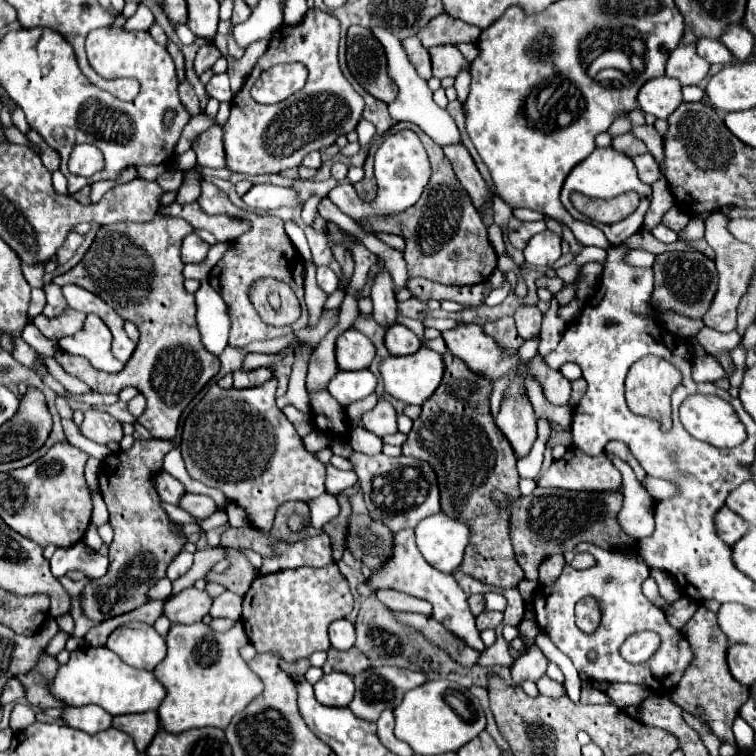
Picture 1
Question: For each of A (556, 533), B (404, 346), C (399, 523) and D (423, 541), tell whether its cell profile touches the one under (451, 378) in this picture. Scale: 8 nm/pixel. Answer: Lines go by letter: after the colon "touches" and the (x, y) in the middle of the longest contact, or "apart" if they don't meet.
A: touches (507, 523)
B: apart
C: touches (435, 474)
D: touches (470, 535)

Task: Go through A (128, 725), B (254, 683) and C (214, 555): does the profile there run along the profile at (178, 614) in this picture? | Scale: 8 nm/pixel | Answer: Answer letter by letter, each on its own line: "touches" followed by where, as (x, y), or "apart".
A: apart
B: touches (186, 623)
C: touches (182, 590)

